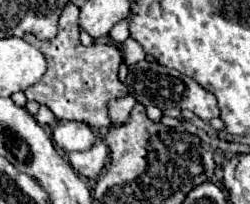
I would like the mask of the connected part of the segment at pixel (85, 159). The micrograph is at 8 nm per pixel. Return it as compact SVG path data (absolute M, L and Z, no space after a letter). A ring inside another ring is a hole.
M97 141L89 151L83 153L69 153L69 163L71 167L87 179L95 179L103 167L105 167L105 159L109 155L109 149L103 141Z

